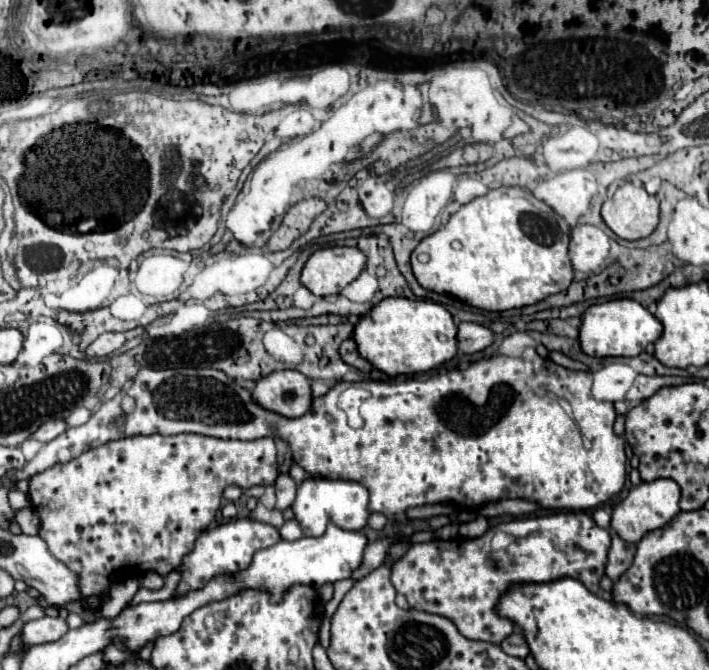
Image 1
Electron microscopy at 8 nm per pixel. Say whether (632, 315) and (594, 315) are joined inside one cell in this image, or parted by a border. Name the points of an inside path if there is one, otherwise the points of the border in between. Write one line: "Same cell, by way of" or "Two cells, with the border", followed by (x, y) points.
Same cell, by way of (606, 310)

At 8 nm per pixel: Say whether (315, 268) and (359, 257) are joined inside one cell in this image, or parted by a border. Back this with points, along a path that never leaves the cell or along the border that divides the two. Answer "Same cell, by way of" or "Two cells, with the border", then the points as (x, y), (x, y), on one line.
Same cell, by way of (335, 261)

